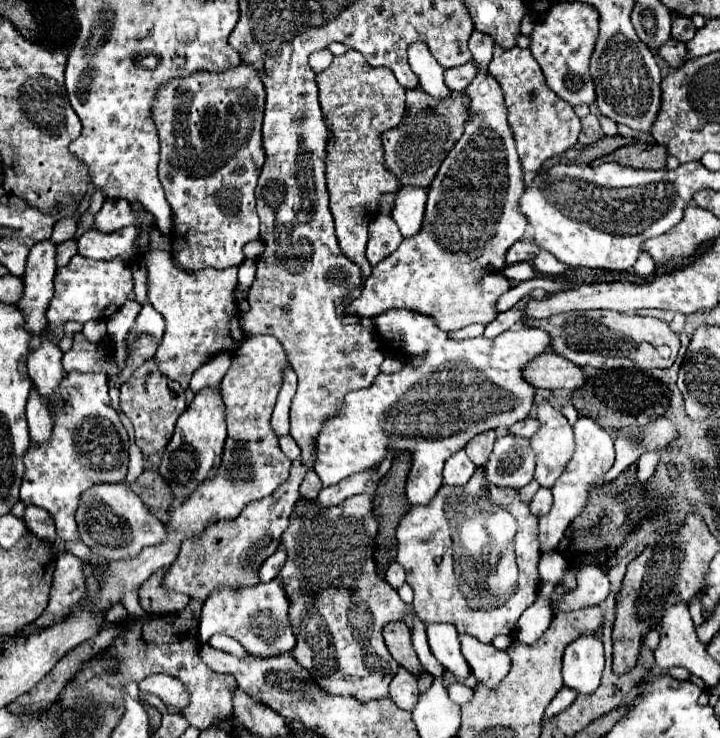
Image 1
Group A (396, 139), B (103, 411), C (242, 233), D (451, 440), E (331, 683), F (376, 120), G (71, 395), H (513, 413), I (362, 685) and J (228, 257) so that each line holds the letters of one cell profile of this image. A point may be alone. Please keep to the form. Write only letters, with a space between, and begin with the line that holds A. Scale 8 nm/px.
A
B G
C J
D H
E I
F

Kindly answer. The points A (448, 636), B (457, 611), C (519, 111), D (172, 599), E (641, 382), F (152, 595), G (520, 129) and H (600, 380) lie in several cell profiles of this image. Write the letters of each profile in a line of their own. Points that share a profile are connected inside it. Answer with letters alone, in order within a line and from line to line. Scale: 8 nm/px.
A
B
C G
D F
E H

